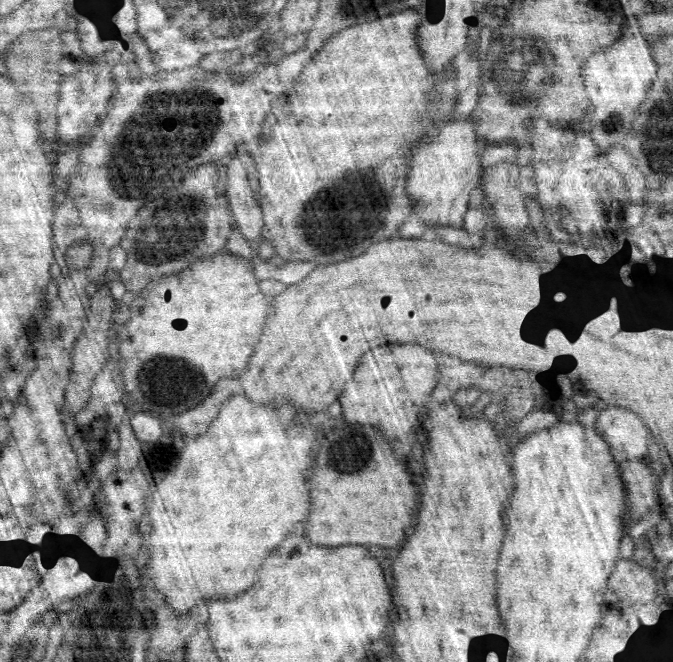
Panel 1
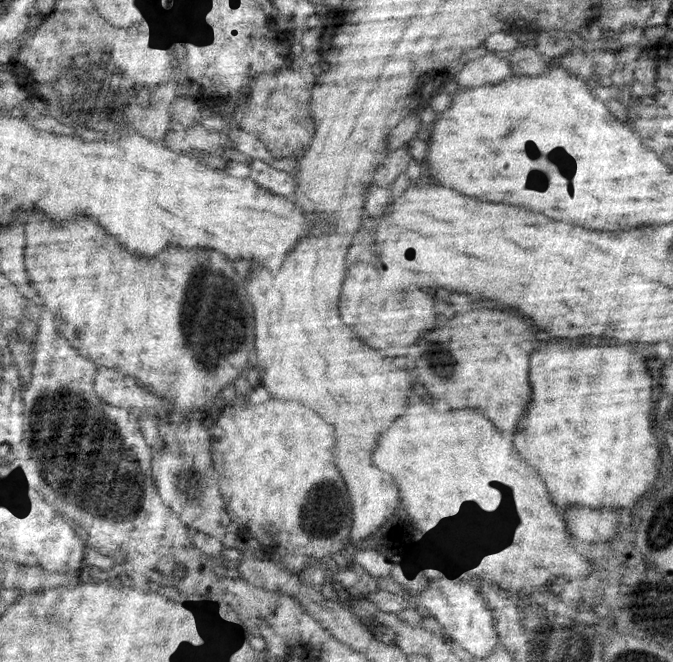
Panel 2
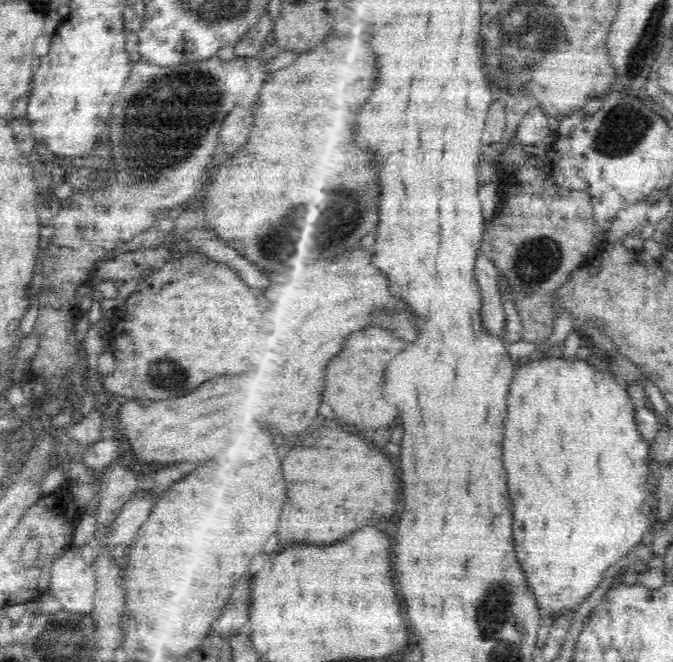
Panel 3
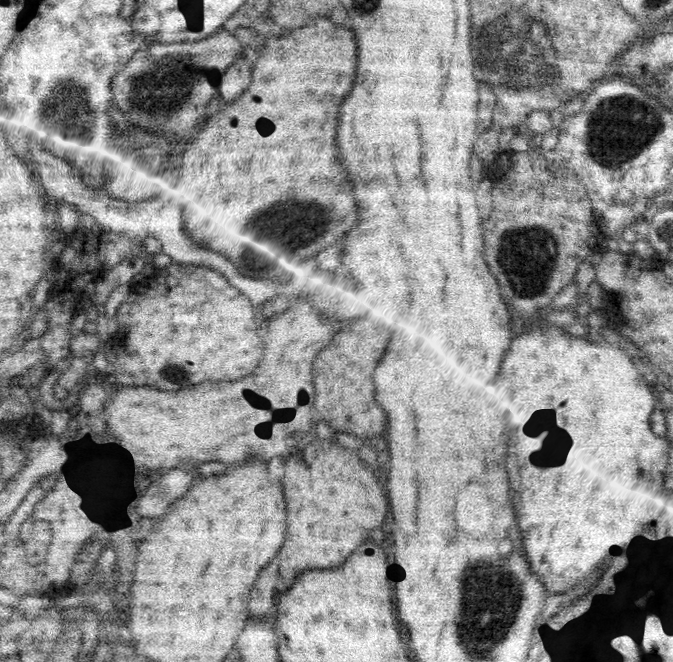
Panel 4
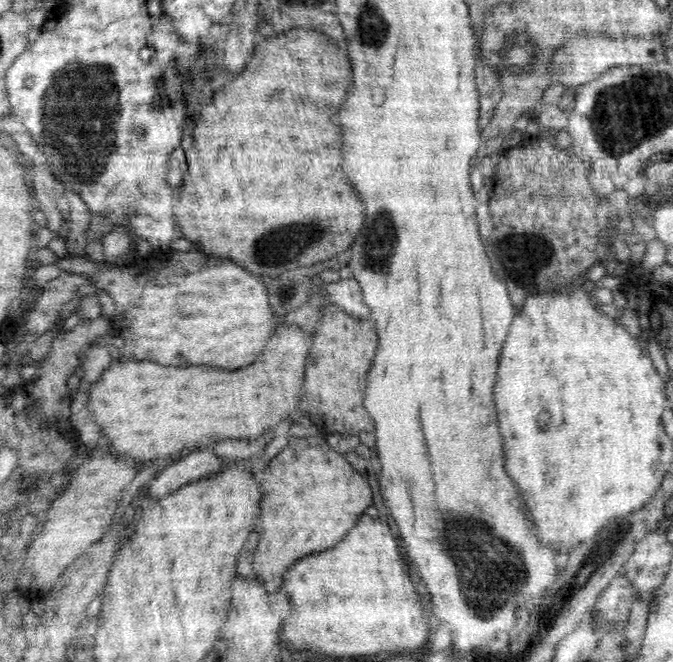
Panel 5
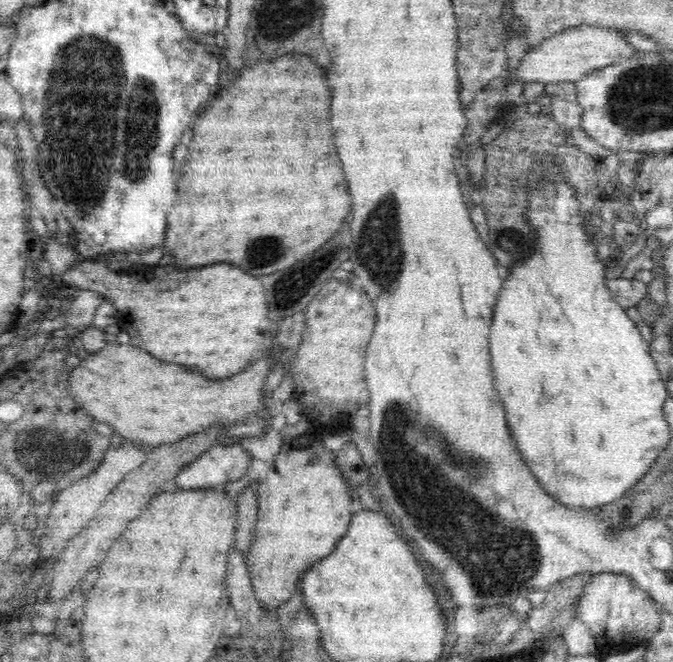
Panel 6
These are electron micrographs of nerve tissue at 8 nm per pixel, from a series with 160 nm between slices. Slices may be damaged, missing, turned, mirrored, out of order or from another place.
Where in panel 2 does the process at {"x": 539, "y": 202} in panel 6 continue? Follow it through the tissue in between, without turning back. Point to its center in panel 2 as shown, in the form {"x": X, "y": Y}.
{"x": 545, "y": 143}

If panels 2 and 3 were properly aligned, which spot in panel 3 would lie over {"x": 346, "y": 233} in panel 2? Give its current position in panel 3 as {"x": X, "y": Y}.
{"x": 444, "y": 326}

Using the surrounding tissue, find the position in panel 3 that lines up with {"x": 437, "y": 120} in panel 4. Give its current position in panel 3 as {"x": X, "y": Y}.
{"x": 444, "y": 120}

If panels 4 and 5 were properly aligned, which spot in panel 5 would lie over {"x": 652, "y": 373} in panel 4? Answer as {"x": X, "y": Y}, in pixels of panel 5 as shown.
{"x": 656, "y": 372}

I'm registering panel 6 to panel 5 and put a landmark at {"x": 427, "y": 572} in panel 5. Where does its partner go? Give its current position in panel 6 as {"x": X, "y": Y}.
{"x": 428, "y": 587}

